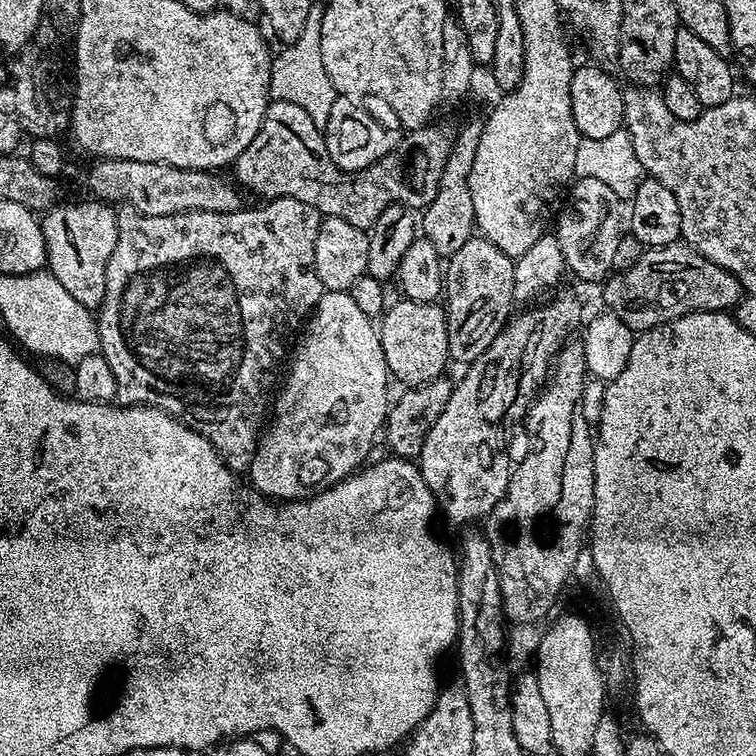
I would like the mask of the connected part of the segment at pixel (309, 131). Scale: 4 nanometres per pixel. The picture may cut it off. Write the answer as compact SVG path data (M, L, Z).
M272 100L258 134L254 134L254 142L250 142L250 146L246 146L246 150L242 150L242 154L236 159L234 180L241 189L249 188L250 191L264 196L260 198L298 198L298 202L306 202L306 206L318 209L321 217L346 218L350 226L368 230L378 222L382 210L392 204L404 204L413 210L423 210L430 202L434 202L434 194L438 194L438 182L448 161L453 139L451 131L448 133L446 129L439 128L436 122L432 122L401 135L396 141L396 148L390 150L390 154L386 154L363 172L347 172L336 165L334 158L330 158L322 129L314 126L310 114L306 114L302 106L294 106L294 102Z

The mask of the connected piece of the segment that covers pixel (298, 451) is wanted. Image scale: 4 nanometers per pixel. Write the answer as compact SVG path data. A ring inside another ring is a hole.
M324 291L307 317L303 332L304 337L297 342L296 353L292 356L284 389L280 397L279 392L275 397L270 423L256 442L256 453L246 473L257 492L280 502L307 500L357 471L369 459L372 443L381 435L390 407L390 373L386 354L382 354L380 333L373 317L362 314L351 291Z

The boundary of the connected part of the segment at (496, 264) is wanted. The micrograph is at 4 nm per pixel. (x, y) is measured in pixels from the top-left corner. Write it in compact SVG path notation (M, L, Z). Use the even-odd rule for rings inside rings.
M473 234L453 256L447 257L444 274L443 295L448 296L448 304L443 305L448 331L448 355L460 366L473 364L494 342L494 338L505 328L514 312L514 260L507 256L494 242L480 234Z

